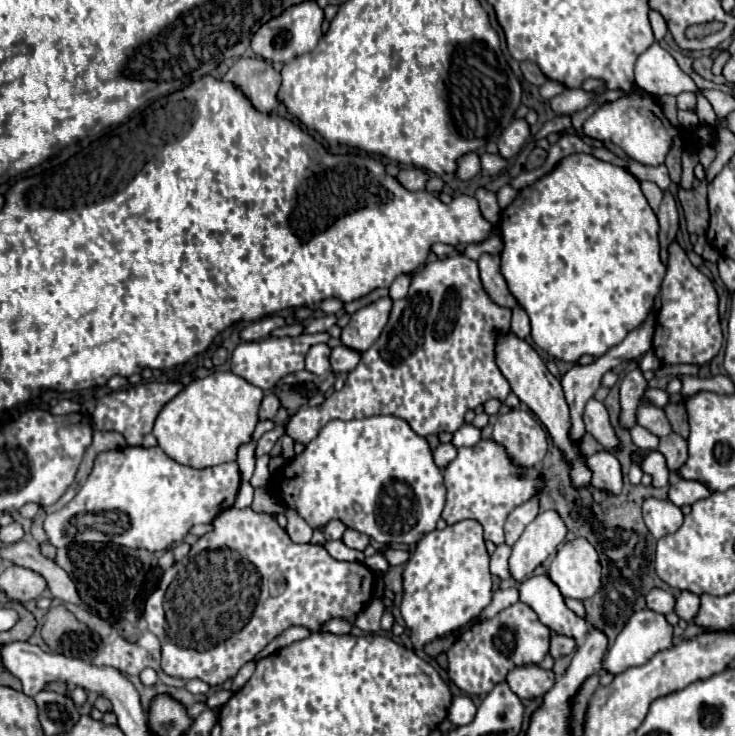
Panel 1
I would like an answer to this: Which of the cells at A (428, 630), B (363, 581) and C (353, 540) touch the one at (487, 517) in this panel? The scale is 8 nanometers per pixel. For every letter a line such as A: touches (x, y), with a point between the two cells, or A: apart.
A: touches (473, 519)
B: apart
C: apart

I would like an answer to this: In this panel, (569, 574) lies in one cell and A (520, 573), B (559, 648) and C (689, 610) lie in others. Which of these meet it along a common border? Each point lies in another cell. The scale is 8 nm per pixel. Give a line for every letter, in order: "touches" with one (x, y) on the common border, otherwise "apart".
A: touches (557, 550)
B: apart
C: apart

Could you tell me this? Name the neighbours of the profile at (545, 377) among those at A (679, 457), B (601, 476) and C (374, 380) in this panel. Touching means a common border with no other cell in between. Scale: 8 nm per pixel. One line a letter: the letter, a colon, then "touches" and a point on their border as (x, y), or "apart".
A: apart
B: touches (589, 471)
C: touches (498, 365)

